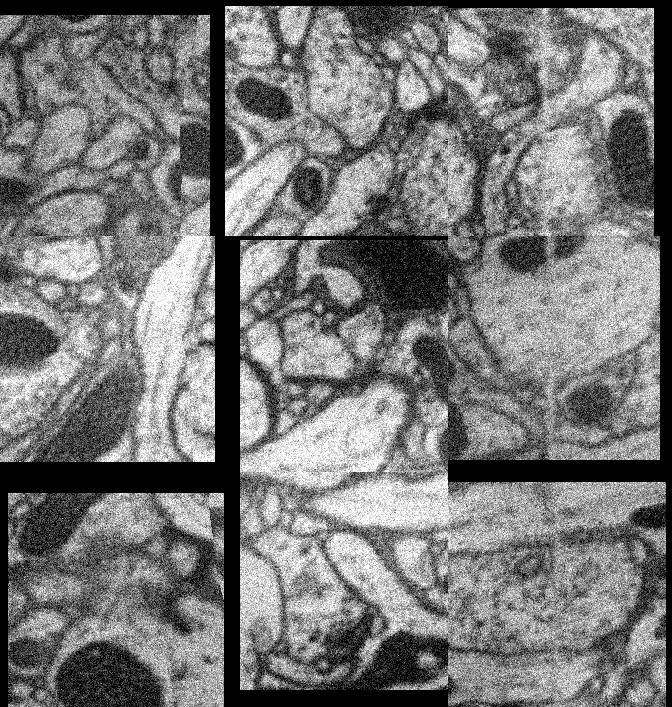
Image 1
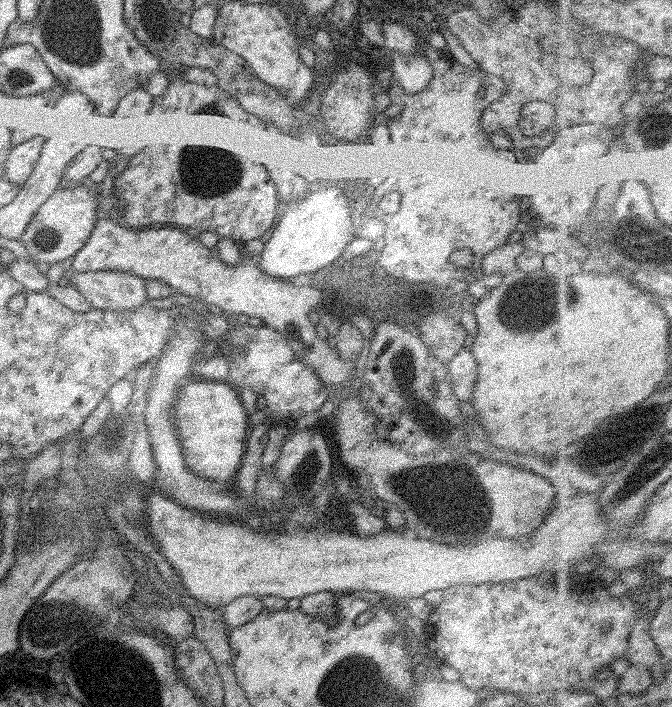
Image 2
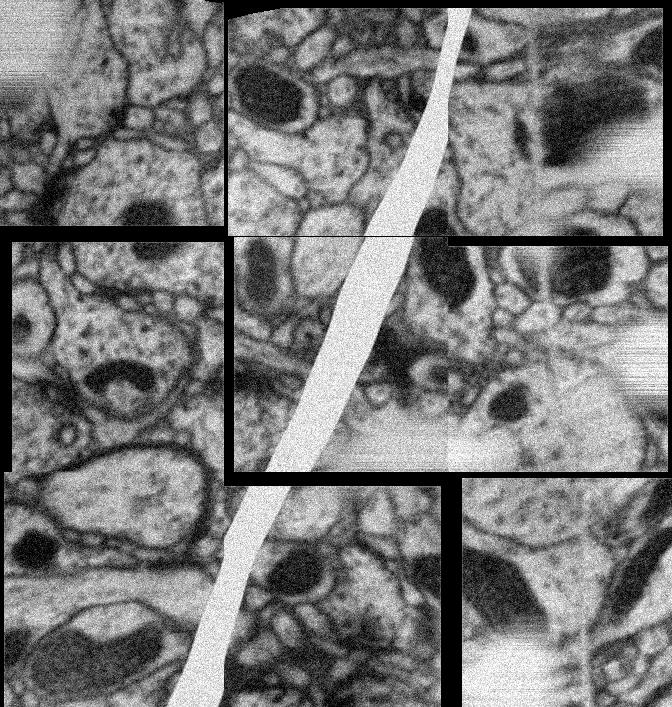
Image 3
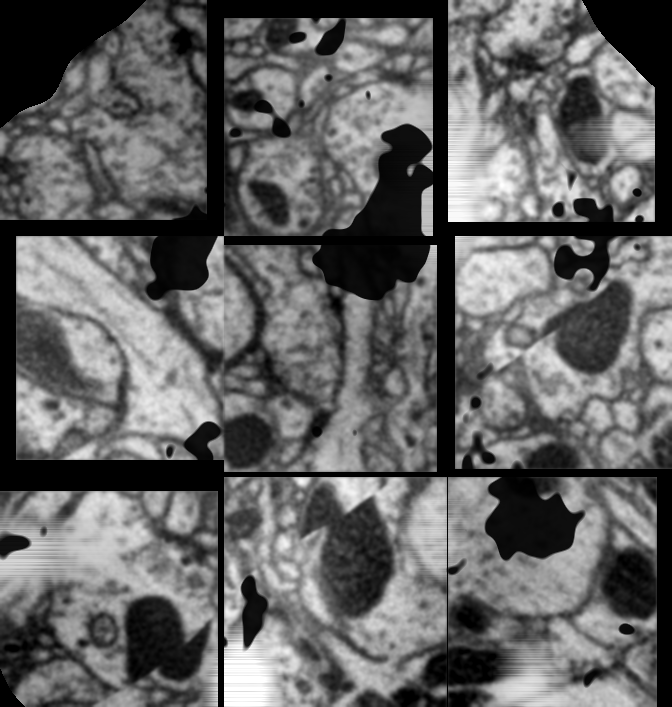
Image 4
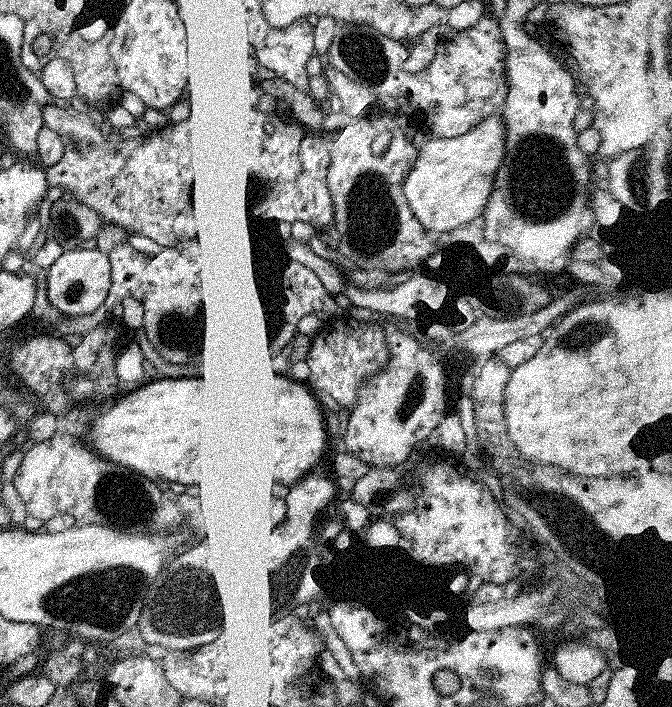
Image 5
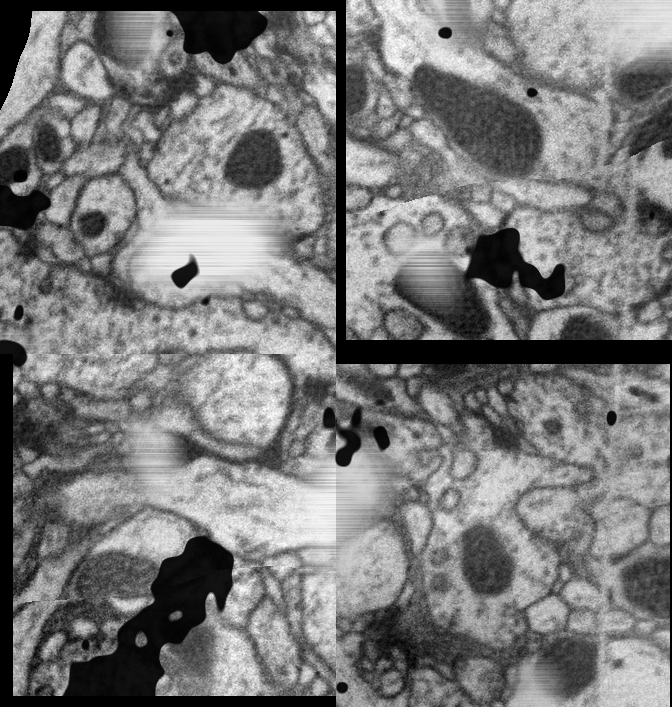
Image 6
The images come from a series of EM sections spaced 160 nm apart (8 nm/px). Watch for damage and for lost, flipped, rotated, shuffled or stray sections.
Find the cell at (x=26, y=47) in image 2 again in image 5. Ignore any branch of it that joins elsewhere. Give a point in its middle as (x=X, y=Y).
(x=58, y=77)

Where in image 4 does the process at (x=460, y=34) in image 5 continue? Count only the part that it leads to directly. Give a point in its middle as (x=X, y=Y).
(x=564, y=193)

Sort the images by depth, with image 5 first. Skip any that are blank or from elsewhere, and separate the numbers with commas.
5, 3, 4, 6, 2, 1

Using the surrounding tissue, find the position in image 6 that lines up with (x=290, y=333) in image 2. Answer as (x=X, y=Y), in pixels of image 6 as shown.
(x=330, y=323)

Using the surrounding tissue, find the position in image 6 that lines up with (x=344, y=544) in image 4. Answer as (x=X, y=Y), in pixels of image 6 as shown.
(x=484, y=145)

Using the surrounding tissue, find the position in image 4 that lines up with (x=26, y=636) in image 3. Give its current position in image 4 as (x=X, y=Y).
(x=43, y=304)

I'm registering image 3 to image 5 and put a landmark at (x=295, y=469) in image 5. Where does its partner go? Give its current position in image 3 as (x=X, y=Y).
(x=160, y=532)

